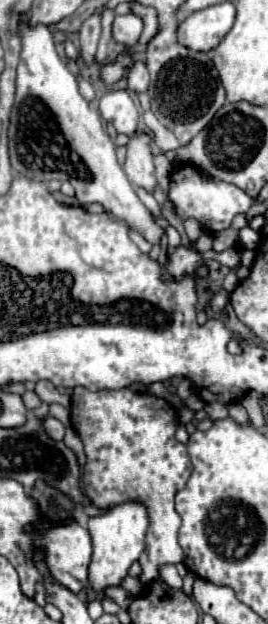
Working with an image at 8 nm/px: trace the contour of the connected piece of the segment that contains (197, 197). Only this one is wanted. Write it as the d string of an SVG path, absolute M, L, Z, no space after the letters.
M174 164L172 174L170 174L168 200L174 204L174 214L180 220L194 218L200 222L200 226L208 234L226 230L232 224L232 218L236 214L244 214L252 204L252 198L248 196L248 192L244 192L242 188L238 188L234 184L218 182L206 170L196 168L192 164Z

